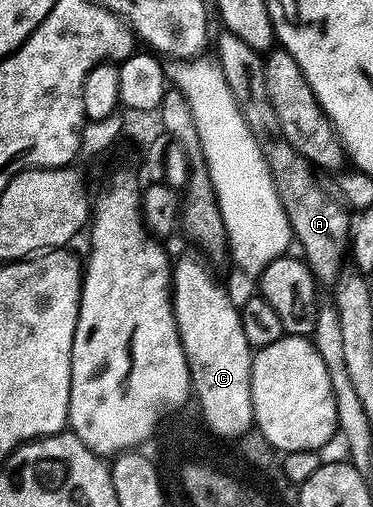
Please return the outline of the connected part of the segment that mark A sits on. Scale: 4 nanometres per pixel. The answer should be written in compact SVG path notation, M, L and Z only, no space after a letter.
M230 32L219 42L214 43L212 49L215 74L222 86L231 90L233 103L241 111L243 122L247 122L263 158L267 162L267 170L271 174L277 197L285 211L288 231L291 233L292 239L294 236L298 246L301 247L302 253L300 252L300 255L309 265L309 270L318 285L336 285L342 275L341 259L344 256L346 259L347 245L351 240L350 213L332 195L329 197L321 189L314 165L310 164L304 156L299 155L271 127L271 113L269 102L265 98L265 89L259 86L258 81L257 84L253 81L253 67L256 64L258 67L259 64L258 53L247 47L239 38L235 38Z

